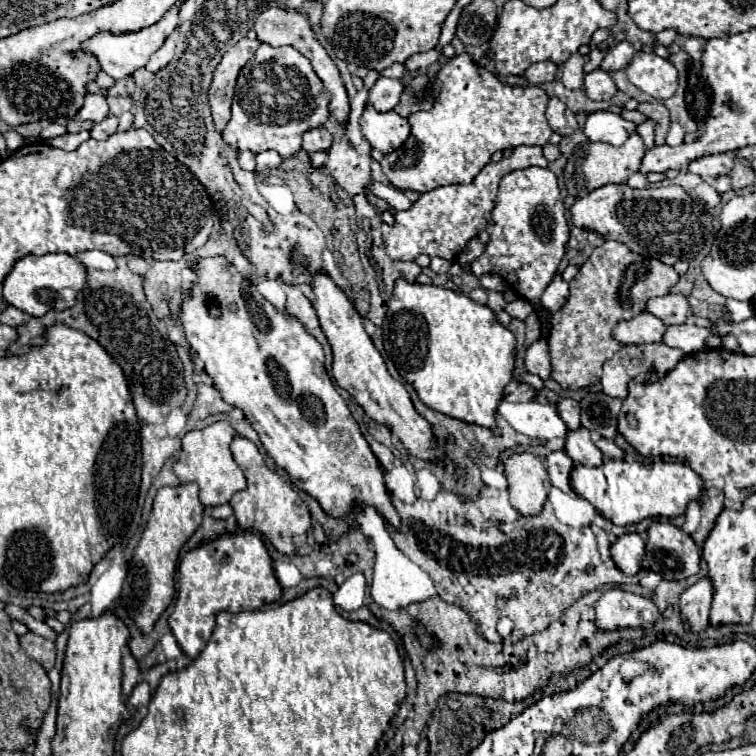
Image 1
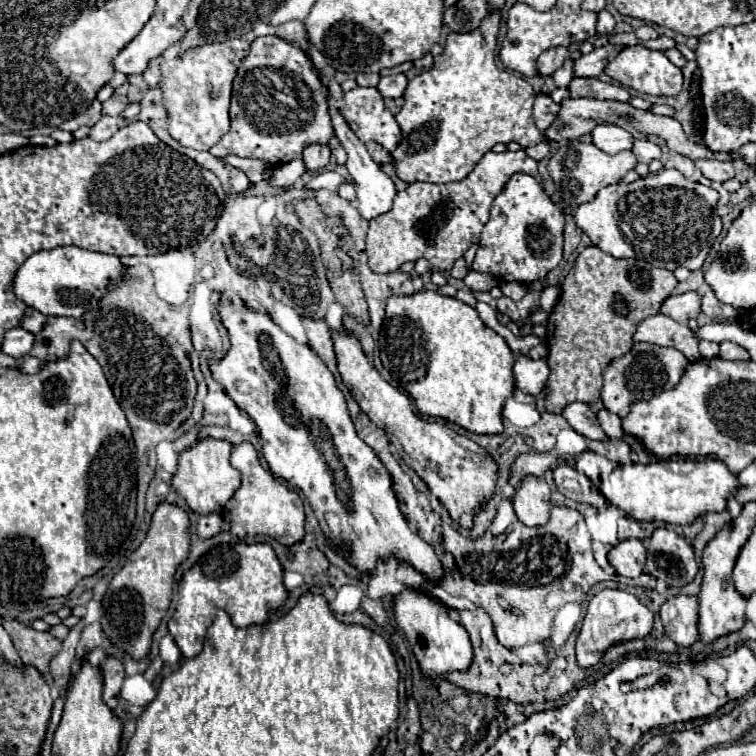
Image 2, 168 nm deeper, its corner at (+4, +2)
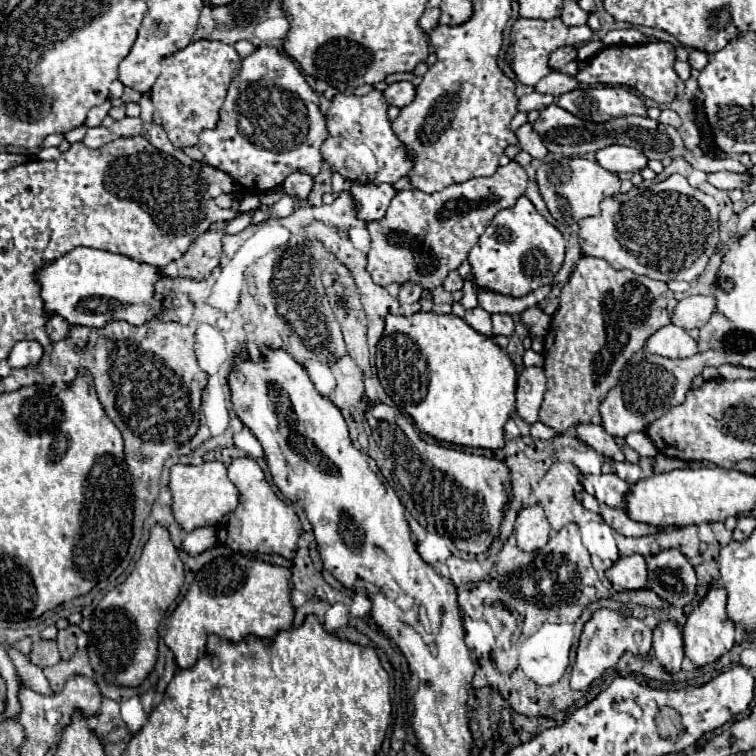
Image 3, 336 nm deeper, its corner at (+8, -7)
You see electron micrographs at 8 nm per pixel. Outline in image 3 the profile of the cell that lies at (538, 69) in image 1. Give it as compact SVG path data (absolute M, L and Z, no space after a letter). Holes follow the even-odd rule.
M560 47L560 49L556 49L552 55L550 55L550 59L548 59L548 65L550 65L550 69L562 69L566 63L570 63L570 61L574 61L576 59L576 47Z

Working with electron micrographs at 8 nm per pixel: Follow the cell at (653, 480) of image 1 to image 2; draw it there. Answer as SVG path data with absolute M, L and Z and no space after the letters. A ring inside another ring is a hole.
M678 458L654 464L618 466L608 476L608 480L598 480L594 486L606 496L606 500L624 510L630 518L668 524L692 524L698 516L726 510L726 502L738 490L740 480L722 460Z

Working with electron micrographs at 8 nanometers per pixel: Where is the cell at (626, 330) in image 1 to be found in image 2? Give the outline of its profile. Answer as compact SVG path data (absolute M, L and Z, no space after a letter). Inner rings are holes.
M664 314L642 320L634 334L634 340L650 342L656 346L672 346L680 350L688 360L700 360L698 338L694 336L694 332L686 324L680 324Z

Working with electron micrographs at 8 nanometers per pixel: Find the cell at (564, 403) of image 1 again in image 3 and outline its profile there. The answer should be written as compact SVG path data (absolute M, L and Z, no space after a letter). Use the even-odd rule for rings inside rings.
M578 423L578 425L576 425L576 435L578 435L578 439L582 439L588 447L596 449L596 451L602 453L604 457L612 457L612 455L616 455L616 453L620 451L620 447L616 445L614 437L608 435L602 425Z

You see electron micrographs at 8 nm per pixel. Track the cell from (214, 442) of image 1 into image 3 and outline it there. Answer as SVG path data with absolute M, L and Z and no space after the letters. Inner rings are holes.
M204 461L202 465L174 465L170 469L172 513L184 531L216 525L226 513L238 505L238 489L226 477L226 465L220 461Z

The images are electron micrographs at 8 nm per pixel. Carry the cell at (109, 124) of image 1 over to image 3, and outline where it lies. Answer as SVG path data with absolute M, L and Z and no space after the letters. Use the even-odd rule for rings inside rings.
M94 127L94 129L88 129L88 133L86 133L86 137L84 137L84 145L86 147L90 147L90 149L100 149L102 145L106 145L106 143L110 143L114 139L114 135L112 135L112 131L110 129L106 129L106 127Z

